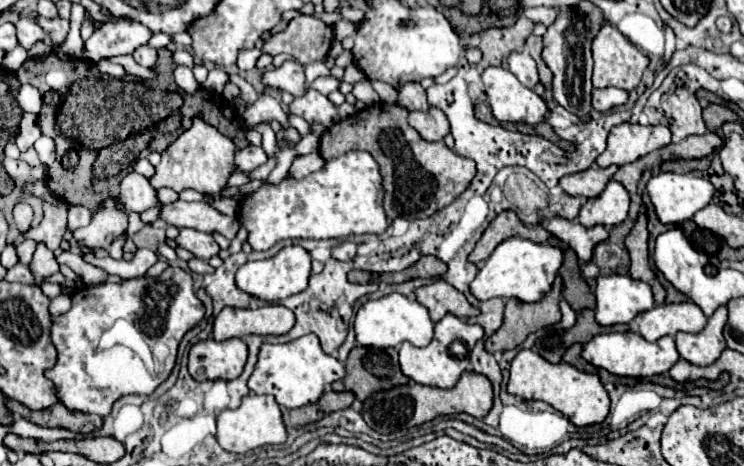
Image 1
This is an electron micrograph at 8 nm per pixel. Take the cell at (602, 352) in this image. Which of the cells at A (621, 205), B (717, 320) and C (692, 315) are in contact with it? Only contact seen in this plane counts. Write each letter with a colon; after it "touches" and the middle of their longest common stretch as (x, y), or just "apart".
A: apart
B: touches (676, 348)
C: touches (652, 340)

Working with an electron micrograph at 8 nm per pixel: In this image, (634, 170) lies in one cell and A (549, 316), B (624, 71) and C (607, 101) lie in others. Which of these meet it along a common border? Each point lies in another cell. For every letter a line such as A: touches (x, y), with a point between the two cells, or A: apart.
A: apart
B: apart
C: apart

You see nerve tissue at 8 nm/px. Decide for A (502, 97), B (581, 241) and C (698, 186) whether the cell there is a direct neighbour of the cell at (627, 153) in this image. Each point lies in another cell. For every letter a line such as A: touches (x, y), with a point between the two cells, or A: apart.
A: apart
B: apart
C: apart

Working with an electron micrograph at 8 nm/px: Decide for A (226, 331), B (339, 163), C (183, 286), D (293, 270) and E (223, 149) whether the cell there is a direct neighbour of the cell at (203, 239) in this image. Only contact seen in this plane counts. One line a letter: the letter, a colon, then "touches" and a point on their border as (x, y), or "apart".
A: apart
B: apart
C: apart
D: apart
E: apart

